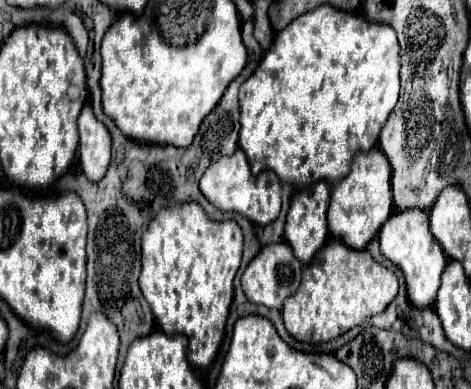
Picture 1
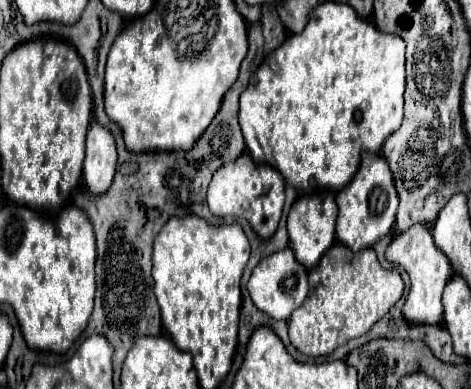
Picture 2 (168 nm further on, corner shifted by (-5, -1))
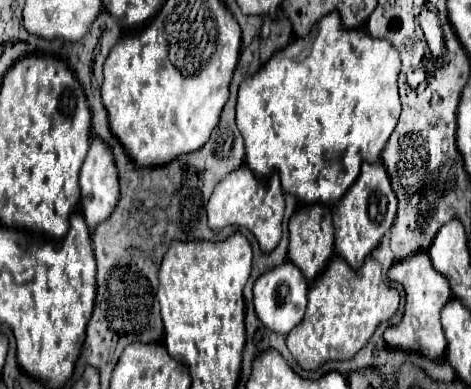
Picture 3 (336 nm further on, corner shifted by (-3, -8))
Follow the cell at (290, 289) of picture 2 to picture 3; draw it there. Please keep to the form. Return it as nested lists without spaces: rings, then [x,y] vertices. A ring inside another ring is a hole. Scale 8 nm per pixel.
[[[285,262],[281,266],[275,266],[261,274],[257,282],[253,284],[253,304],[257,318],[273,332],[277,334],[289,334],[305,316],[305,306],[307,306],[307,280],[295,268],[295,264]]]

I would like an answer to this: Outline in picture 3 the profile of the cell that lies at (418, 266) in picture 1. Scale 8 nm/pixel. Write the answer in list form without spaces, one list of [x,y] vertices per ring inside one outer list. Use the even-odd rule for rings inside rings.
[[[415,252],[415,256],[407,256],[407,260],[399,260],[389,268],[389,280],[401,282],[405,288],[405,312],[399,324],[393,324],[385,330],[383,338],[391,348],[403,350],[421,350],[433,360],[441,360],[445,356],[445,334],[439,322],[441,308],[451,300],[451,290],[447,278],[437,272],[431,264],[429,254]]]

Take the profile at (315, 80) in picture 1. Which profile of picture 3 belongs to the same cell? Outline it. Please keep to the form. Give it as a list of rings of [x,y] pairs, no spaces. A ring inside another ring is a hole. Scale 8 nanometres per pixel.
[[[337,12],[323,16],[305,38],[293,40],[275,52],[259,72],[239,86],[237,128],[245,140],[247,166],[255,176],[269,176],[277,170],[283,190],[305,202],[337,204],[359,176],[361,164],[379,160],[399,120],[399,72],[399,52],[387,40],[371,38],[359,30],[345,30]]]

